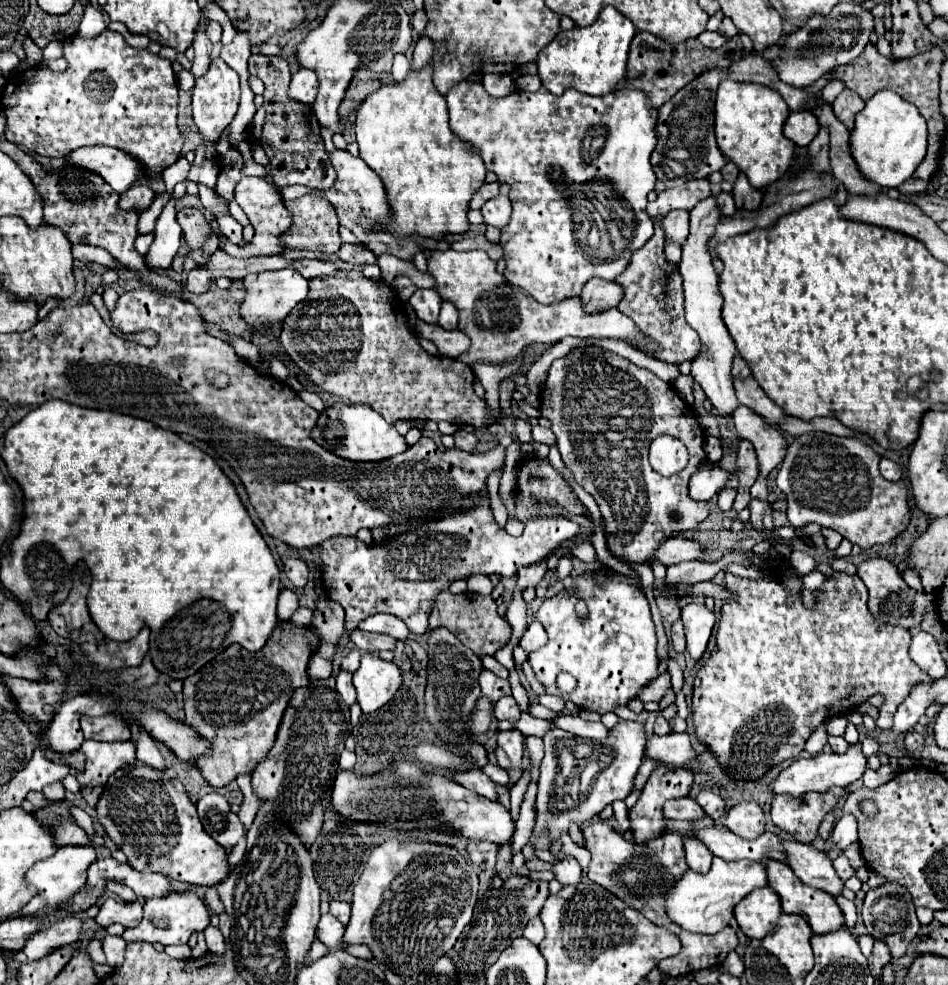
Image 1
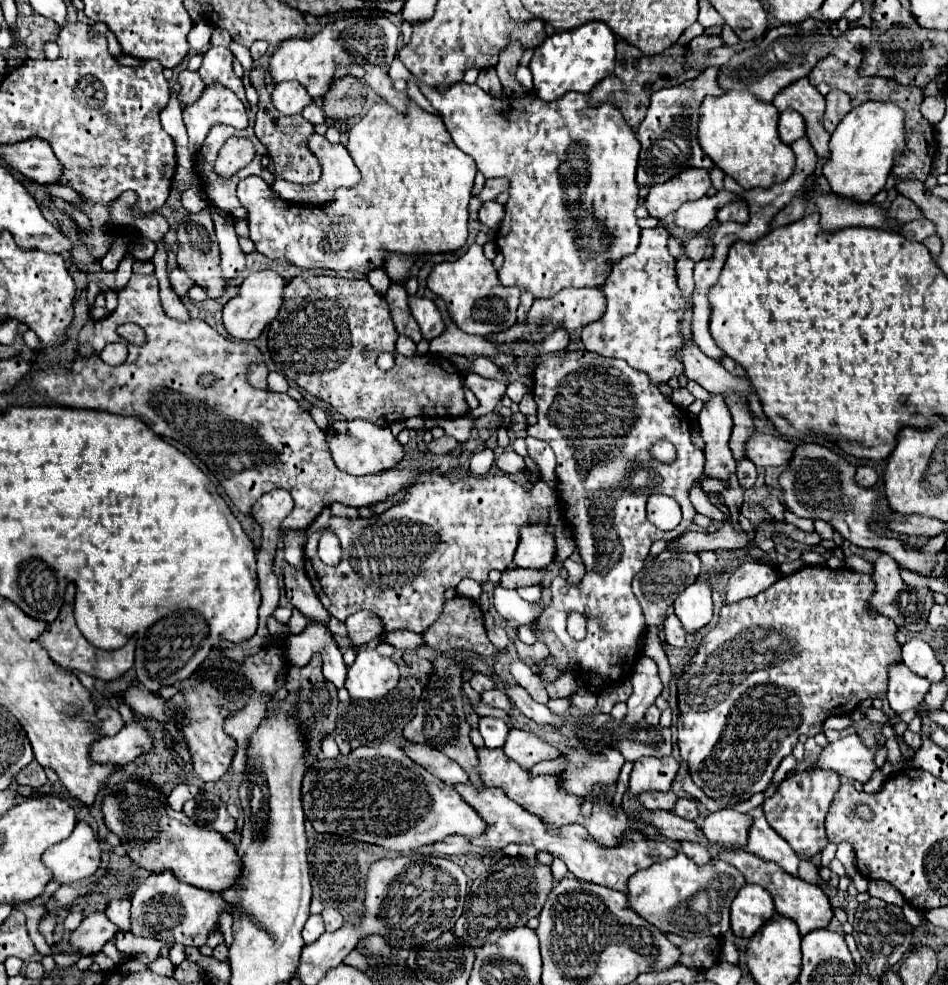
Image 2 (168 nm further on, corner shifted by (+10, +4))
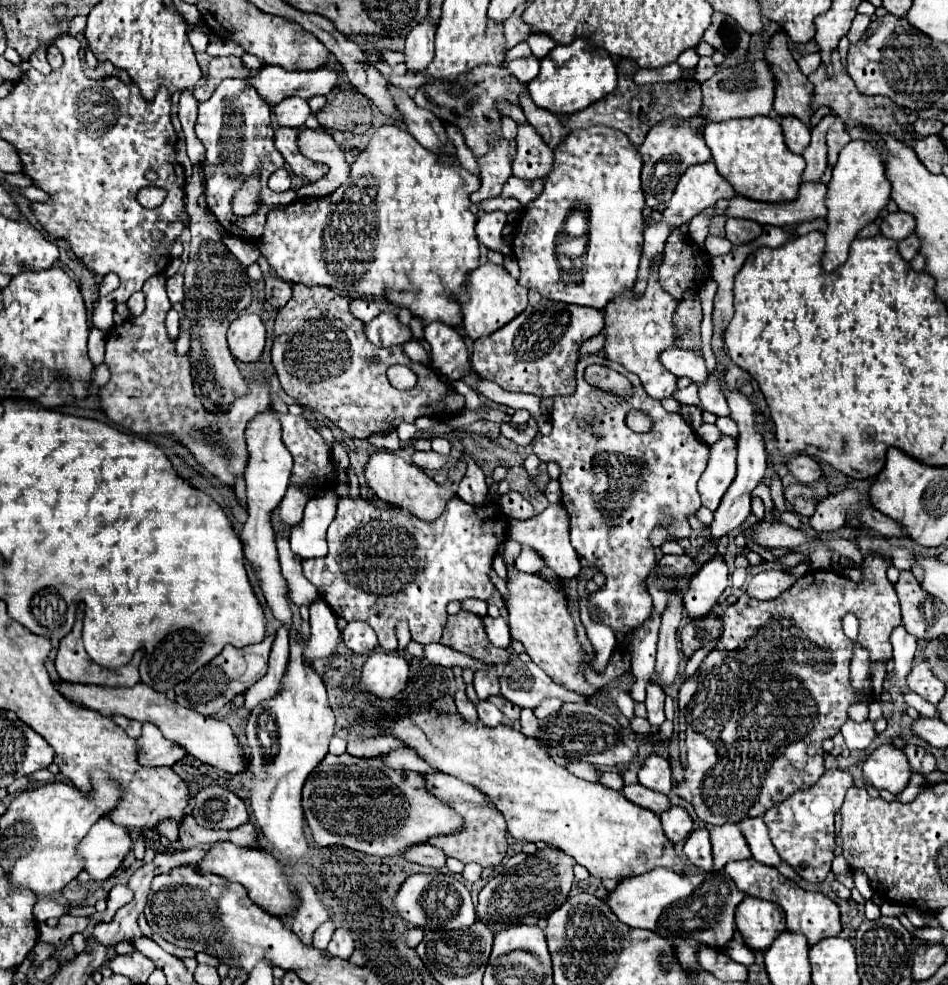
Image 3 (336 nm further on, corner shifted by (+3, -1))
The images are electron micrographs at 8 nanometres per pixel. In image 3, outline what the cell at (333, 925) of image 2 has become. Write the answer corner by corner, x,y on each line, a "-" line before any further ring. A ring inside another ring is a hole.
337,929
327,951
335,957
341,957
341,959
349,959
353,955
353,949
355,949
355,943
351,939
351,935
345,931
345,929

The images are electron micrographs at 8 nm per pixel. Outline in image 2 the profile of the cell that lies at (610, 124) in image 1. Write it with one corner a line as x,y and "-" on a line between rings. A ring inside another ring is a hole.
395,58
389,69
392,80
413,80
422,94
440,114
454,144
474,158
484,176
506,178
510,182
506,216
496,232
496,246
504,254
504,264
498,278
504,286
516,286
522,292
532,292
534,298
552,298
570,286
602,286
612,266
638,248
640,226
634,210
638,206
636,166
640,142
636,132
624,120
618,106
604,102
590,106
590,94
566,92
558,100
544,102
538,96
524,98
494,98
478,84
456,82
446,90
424,88
420,80
408,71
400,59
-
582,182
582,194
576,204
568,204
566,190
570,184

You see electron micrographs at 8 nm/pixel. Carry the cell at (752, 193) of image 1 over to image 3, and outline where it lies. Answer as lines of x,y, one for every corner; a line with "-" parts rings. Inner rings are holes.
729,219
727,221
727,239
733,245
745,245
751,243
753,239
757,239
761,235
761,225
755,221
747,221
747,219

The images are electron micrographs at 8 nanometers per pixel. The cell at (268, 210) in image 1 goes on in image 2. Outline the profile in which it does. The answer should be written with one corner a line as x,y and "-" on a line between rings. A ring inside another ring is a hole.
378,100
364,118
360,118
360,122
356,122
350,132
348,132
348,152
354,160
354,164
358,166
358,170
362,172
362,182
356,188
342,188
340,192
336,192
336,200
332,204
324,204
324,206
308,206
308,208
300,208
300,204
292,204
286,200
280,200
280,196
276,196
276,192
272,190
270,184
266,184
260,176
248,176
244,180
238,182
236,194
240,204
246,208
248,212
248,228
250,228
250,240
256,244
256,250
262,252
268,258
282,258
288,260
290,264
296,264
300,268
324,268
324,270
334,270
336,276
344,276
344,278
360,278
362,274
370,272
372,268
382,266
384,258
382,252
390,250
390,252
404,252
404,254
422,254
422,252
454,252
458,248
462,248
466,244
468,238
468,202
472,198
472,186
474,186
474,176
476,176
476,164
470,156
466,156
462,150
456,148
456,144
452,144
452,138
448,136
448,130
444,128
444,122
440,120
438,114
430,114
426,110
422,110
414,100
408,100
408,110
406,112
398,112
394,106
386,104
384,100

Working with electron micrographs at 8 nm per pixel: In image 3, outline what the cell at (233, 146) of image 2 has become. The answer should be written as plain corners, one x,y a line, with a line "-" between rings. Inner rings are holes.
249,177
243,187
237,191
235,195
235,201
233,201
233,211
239,215
239,217
245,217
245,215
253,215
259,205
261,205
261,185
259,185
259,179
257,177

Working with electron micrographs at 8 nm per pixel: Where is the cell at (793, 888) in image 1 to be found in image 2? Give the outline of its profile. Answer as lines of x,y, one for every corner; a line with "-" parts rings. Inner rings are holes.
736,848
736,850
726,850
722,852
718,858
722,860
728,860
732,862
740,872
744,872
744,878
746,882
752,882
752,884
758,884
762,888
766,888
772,898
774,898
774,908
780,916
788,916
792,918
796,924
798,924
798,930
800,934
808,934
810,930
818,930
818,928
826,928
828,922
832,920
832,906
830,906
830,900
828,896
824,894
824,890
816,884
810,884
810,882
804,882
802,878
796,878
796,876
790,876
788,872
784,872
776,862
768,862
768,860
760,860
756,854
750,854
742,848

